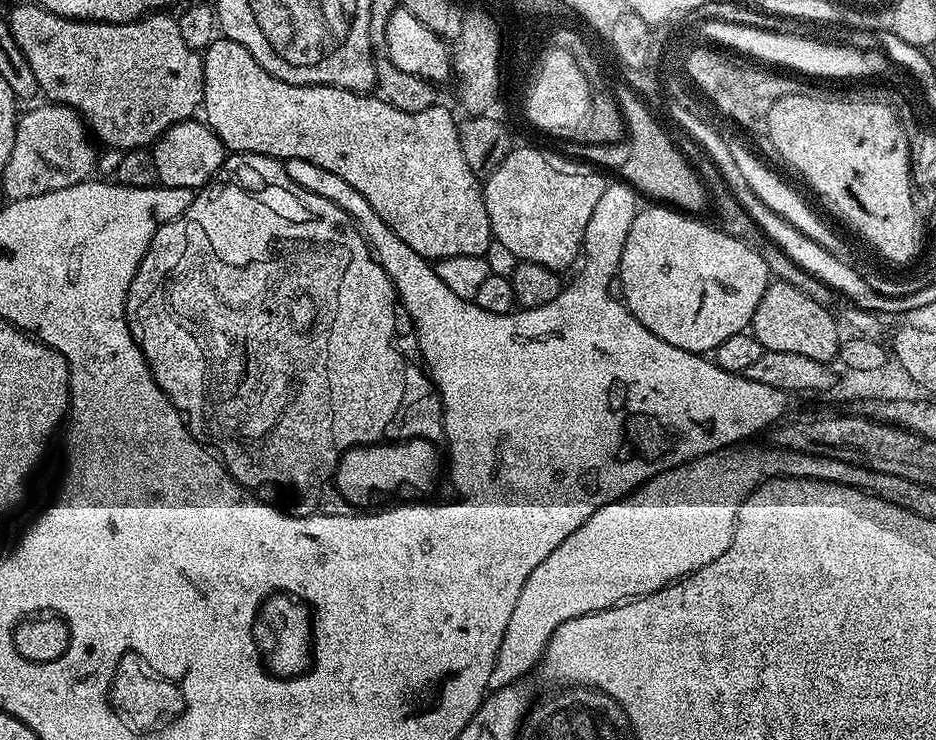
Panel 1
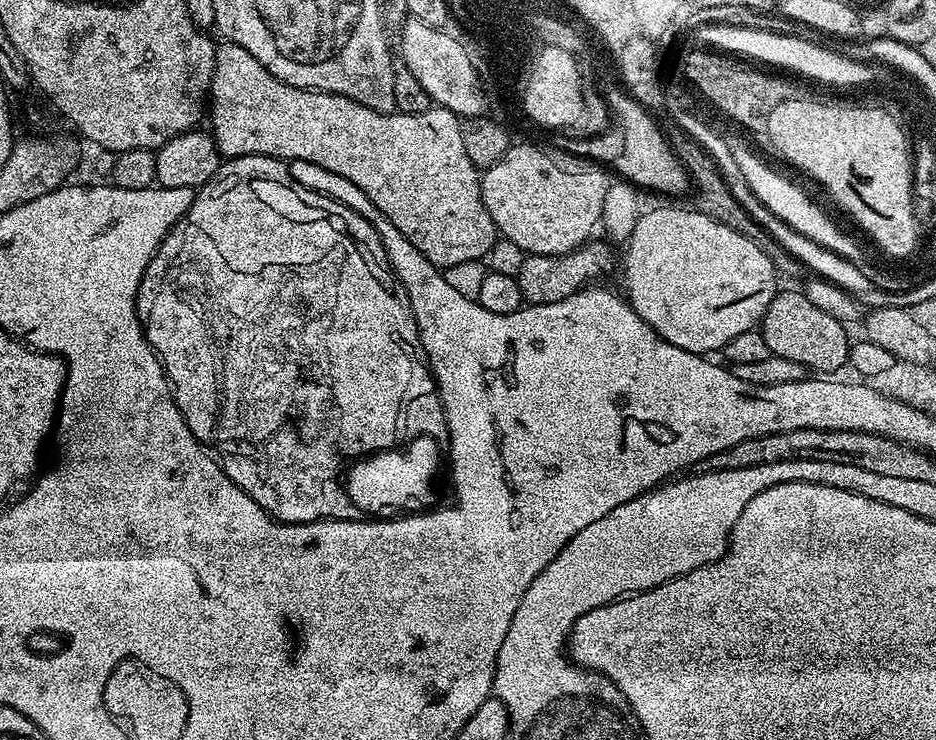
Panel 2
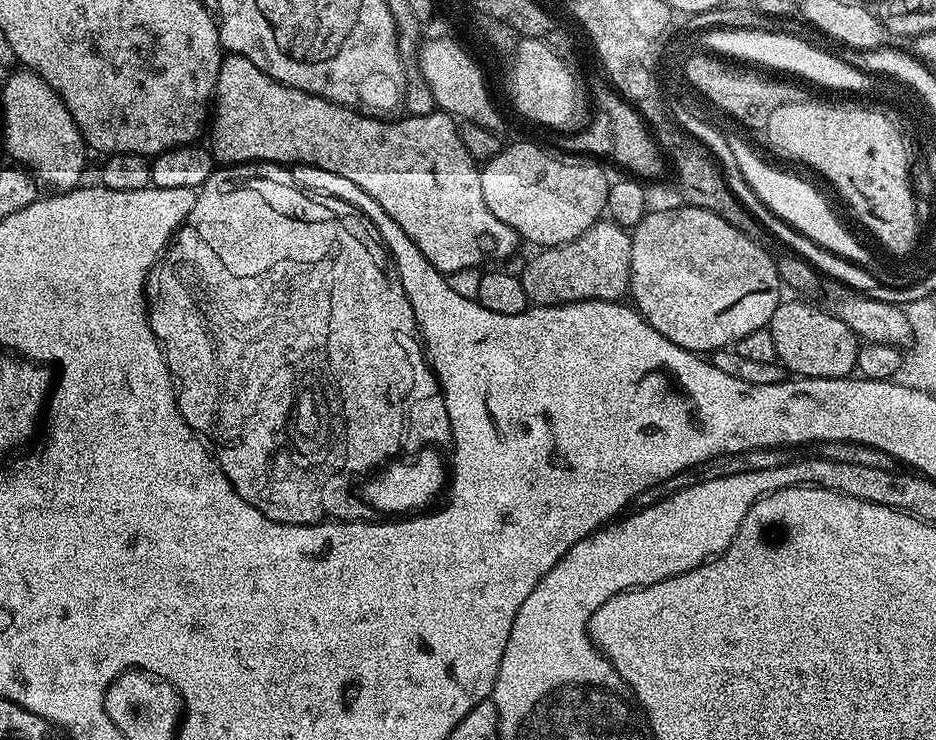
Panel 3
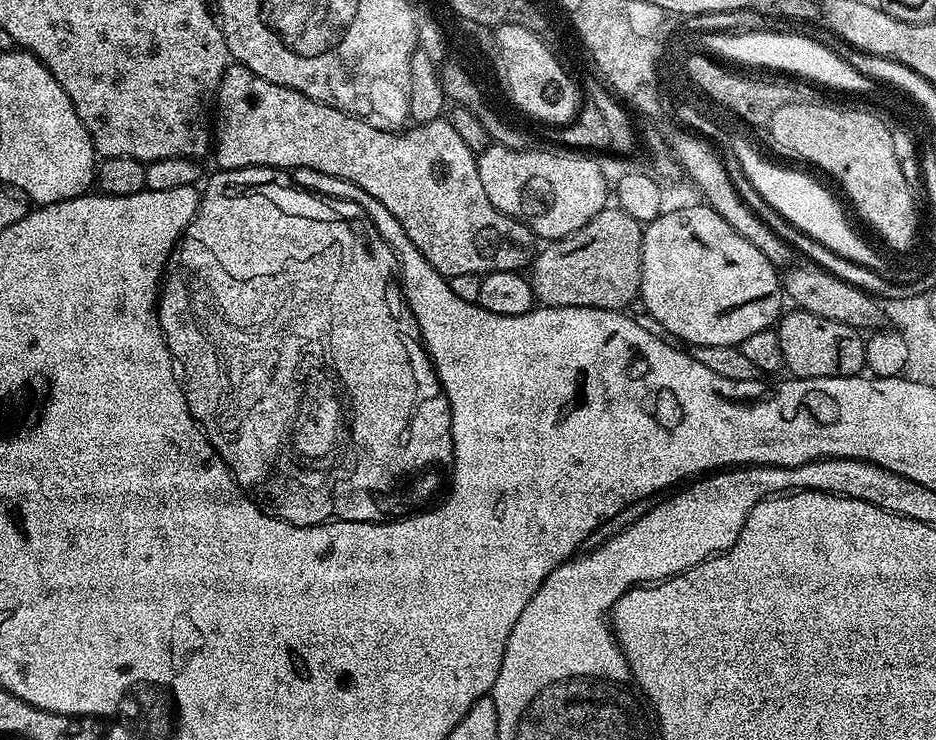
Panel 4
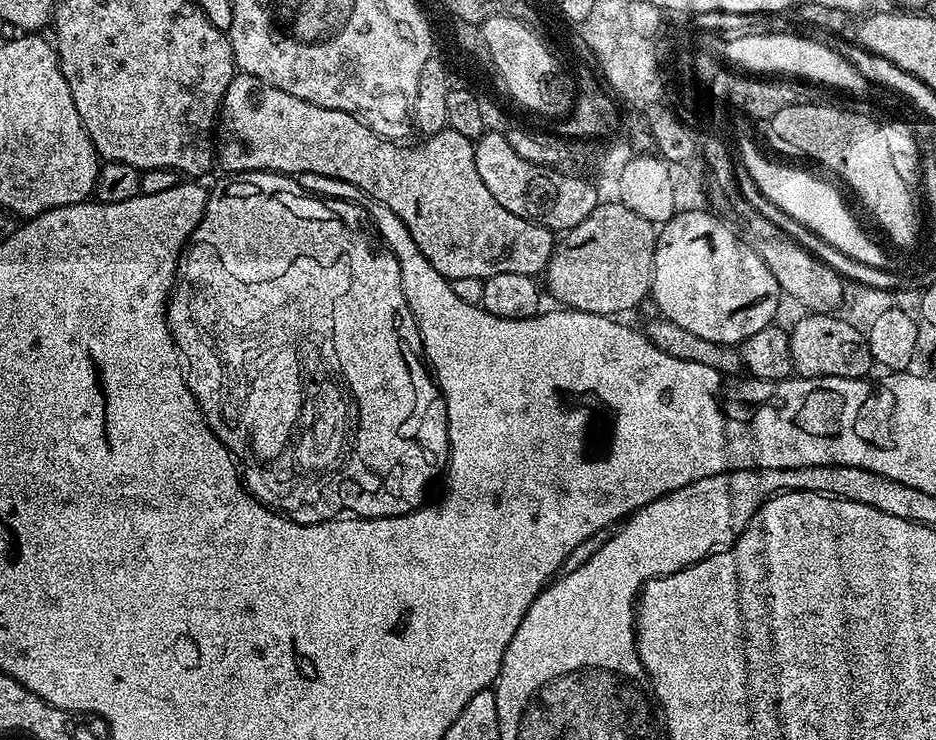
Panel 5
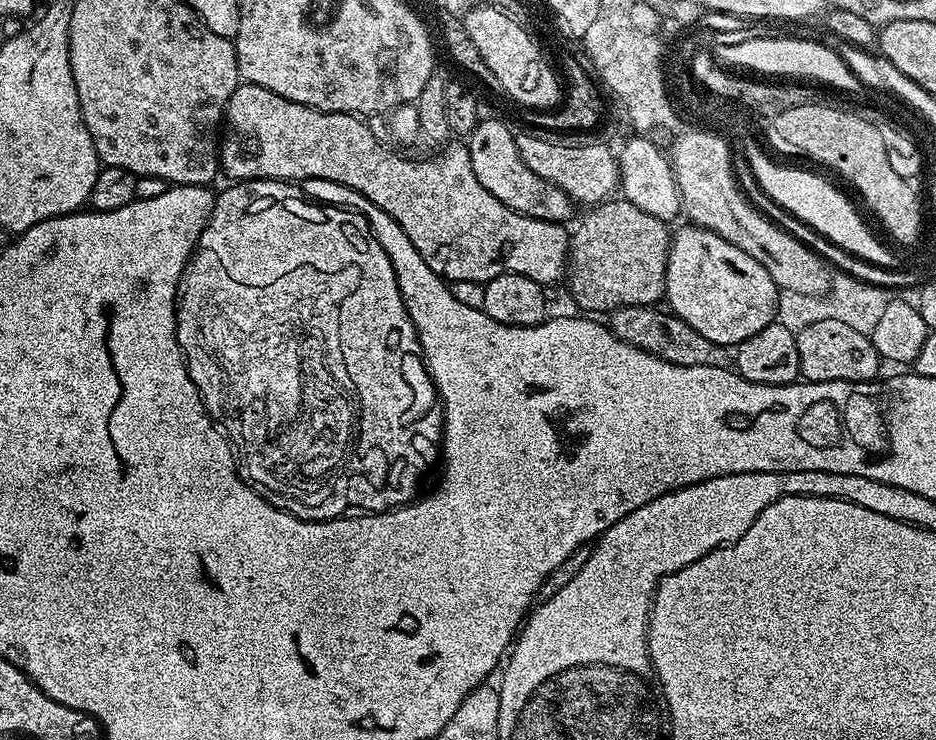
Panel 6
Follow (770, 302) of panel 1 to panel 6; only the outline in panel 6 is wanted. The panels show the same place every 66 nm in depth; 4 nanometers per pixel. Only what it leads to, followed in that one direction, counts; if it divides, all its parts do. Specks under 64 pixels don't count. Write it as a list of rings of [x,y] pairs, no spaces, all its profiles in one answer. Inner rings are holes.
[[[820,321],[813,322],[796,333],[798,342],[798,362],[800,363],[801,377],[807,383],[814,382],[872,382],[881,375],[882,361],[878,350],[872,344],[872,337],[866,333],[859,333],[853,327],[843,322]]]

